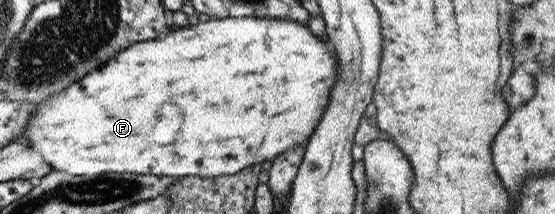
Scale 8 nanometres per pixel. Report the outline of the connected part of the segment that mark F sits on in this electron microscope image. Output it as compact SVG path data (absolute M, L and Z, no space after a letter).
M243 17L243 18L213 18L206 22L198 22L196 25L186 25L185 27L180 28L179 30L172 30L164 32L161 36L156 39L138 41L129 45L126 49L118 52L118 55L114 55L114 59L106 61L106 69L98 69L98 71L92 71L88 73L86 77L78 79L74 85L66 87L62 93L58 95L52 95L50 99L46 99L44 103L38 105L38 109L30 115L30 121L27 121L28 125L25 125L24 131L20 134L18 142L22 145L28 145L28 147L34 147L38 149L42 157L46 157L45 161L50 163L52 170L60 170L67 173L70 177L72 176L81 176L81 175L94 175L99 173L133 173L140 175L151 175L151 176L170 176L181 178L184 176L194 176L198 177L216 177L220 175L234 175L237 171L244 169L248 166L258 166L262 161L271 161L280 153L288 151L294 146L305 146L310 138L311 133L313 132L314 125L318 125L322 114L324 114L324 108L328 105L328 93L330 93L330 87L332 83L336 81L336 59L334 59L334 51L328 49L328 43L330 41L324 41L324 39L318 39L318 37L312 35L308 27L304 24L298 23L297 21L289 20L288 18L255 18L255 17Z

